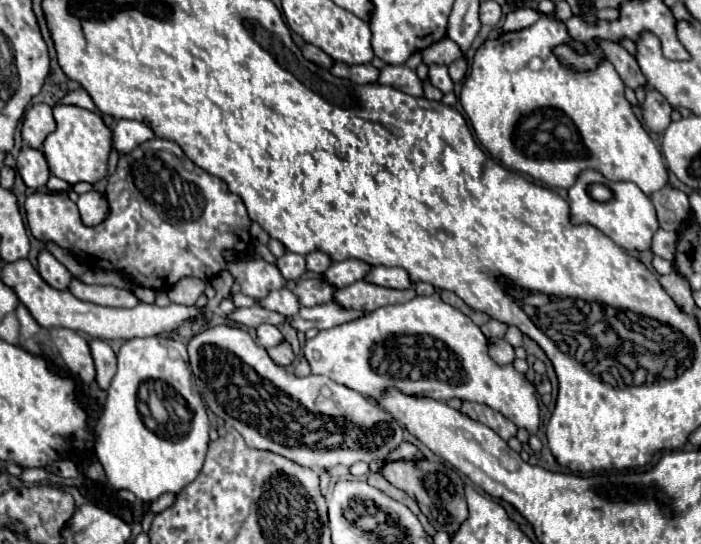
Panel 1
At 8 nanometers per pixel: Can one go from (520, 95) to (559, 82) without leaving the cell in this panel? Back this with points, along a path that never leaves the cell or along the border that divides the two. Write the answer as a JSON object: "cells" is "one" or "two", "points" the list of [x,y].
{"cells":"one","points":[[538,83]]}

